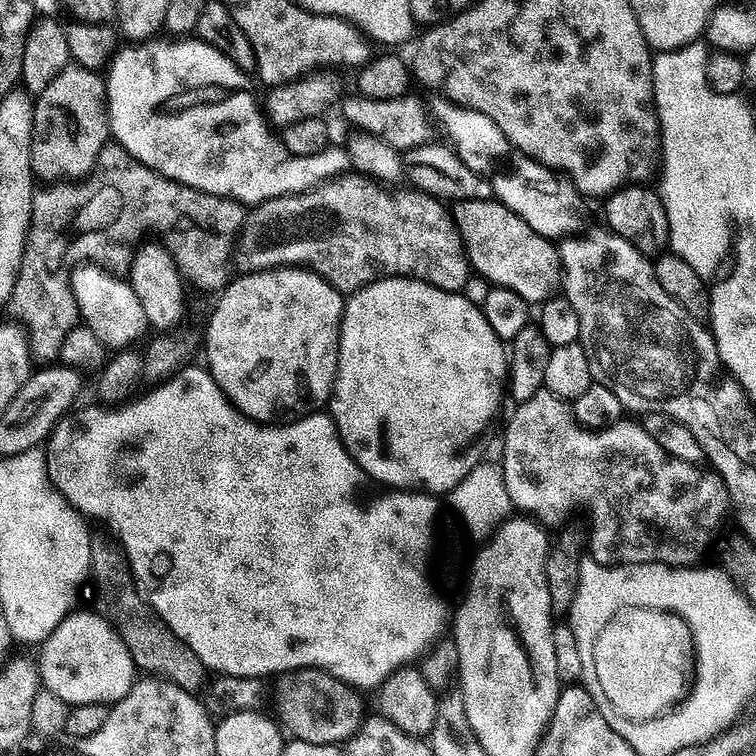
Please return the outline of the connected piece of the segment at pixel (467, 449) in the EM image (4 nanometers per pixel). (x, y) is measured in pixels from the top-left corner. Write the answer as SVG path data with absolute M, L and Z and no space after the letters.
M384 276L373 279L371 284L351 293L345 299L330 415L354 462L358 462L360 469L367 476L372 477L377 485L387 486L392 490L419 490L429 494L447 494L454 490L454 486L458 486L458 482L462 482L462 478L466 478L466 474L470 474L470 470L474 470L476 464L481 463L480 439L483 438L484 431L491 426L492 419L500 408L500 395L503 393L505 395L510 356L506 351L505 341L500 340L498 334L494 334L494 330L490 330L490 322L486 322L483 307L477 301L475 304L466 297L467 295L459 292L447 292L438 286L430 286L409 276Z

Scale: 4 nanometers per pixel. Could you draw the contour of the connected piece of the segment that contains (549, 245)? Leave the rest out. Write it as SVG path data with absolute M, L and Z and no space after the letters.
M457 200L450 215L464 243L464 253L473 273L489 285L514 290L529 305L536 306L561 287L562 269L557 245L549 237L538 234L499 200Z

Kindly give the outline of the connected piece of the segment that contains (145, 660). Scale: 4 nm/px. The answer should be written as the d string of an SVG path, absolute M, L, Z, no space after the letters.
M97 543L92 549L91 583L96 583L95 611L112 623L114 630L126 642L126 650L130 650L130 658L141 673L151 674L161 680L174 682L182 690L195 693L200 683L205 683L206 669L198 654L186 646L162 622L162 618L150 607L147 600L140 595L136 581L128 561L115 547Z

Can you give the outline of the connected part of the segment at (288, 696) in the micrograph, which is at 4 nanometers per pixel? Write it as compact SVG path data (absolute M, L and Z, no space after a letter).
M297 668L279 677L279 721L285 733L293 740L315 744L343 745L352 739L364 725L364 700L352 685L322 668Z

